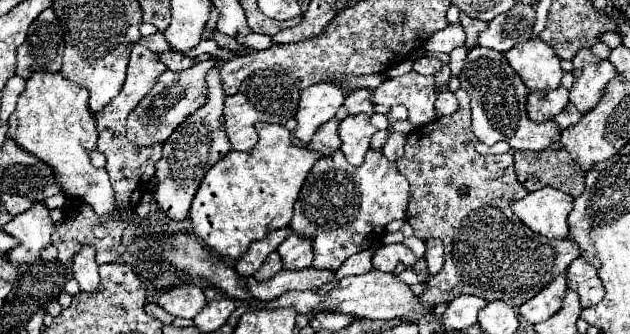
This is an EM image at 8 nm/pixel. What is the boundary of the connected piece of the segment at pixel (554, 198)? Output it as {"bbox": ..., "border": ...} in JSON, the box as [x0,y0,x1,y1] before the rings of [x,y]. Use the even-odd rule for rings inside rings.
{"bbox":[512,187,572,239],"border":[[[554,187],[528,193],[520,201],[512,201],[514,215],[532,231],[548,239],[568,237],[568,213],[572,211],[572,197]]]}

